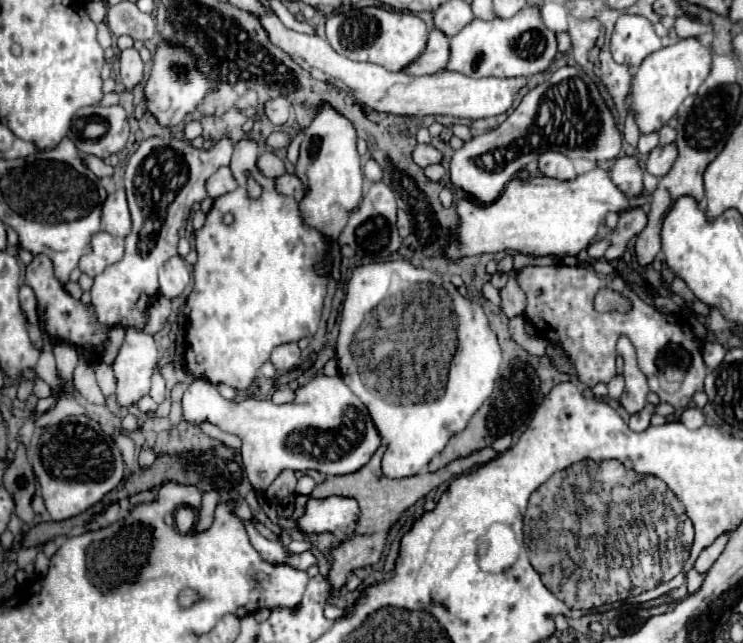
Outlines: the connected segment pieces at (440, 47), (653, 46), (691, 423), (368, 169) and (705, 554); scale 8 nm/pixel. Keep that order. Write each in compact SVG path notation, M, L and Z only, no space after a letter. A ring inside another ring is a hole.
M433 29L429 33L423 53L413 63L409 63L403 69L403 73L407 73L407 75L433 75L433 73L439 73L441 69L445 69L447 59L449 59L447 43L449 43L449 37L443 35L441 31Z
M627 13L619 17L611 37L611 55L617 63L641 65L647 55L659 51L661 47L663 41L649 19Z
M691 407L691 409L685 409L685 411L683 411L681 423L683 423L685 427L689 427L689 429L699 429L699 427L705 425L705 415L701 413L701 409Z
M369 159L369 161L365 163L363 173L365 173L365 177L367 177L367 179L371 179L371 181L379 181L379 179L381 179L381 175L383 175L381 167L379 167L373 159Z
M721 535L721 537L711 545L711 547L703 549L701 555L699 555L697 561L695 561L695 571L701 573L701 575L707 573L707 571L711 569L711 565L717 561L717 557L723 553L725 545L727 545L727 535Z

